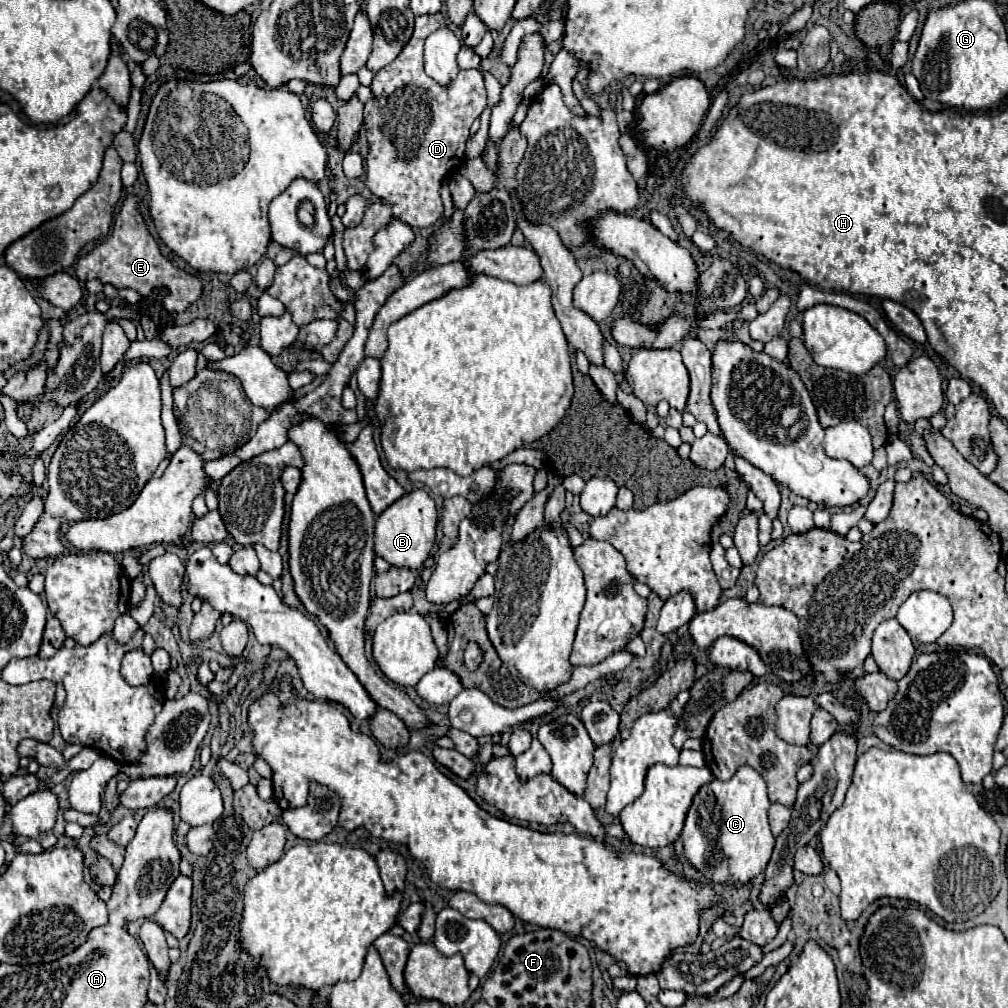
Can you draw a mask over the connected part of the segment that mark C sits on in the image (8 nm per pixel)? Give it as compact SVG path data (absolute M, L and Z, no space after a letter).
M744 765L730 781L704 785L692 801L684 829L682 845L690 865L706 879L718 885L740 887L766 869L774 849L774 837L768 825L768 793L760 773Z

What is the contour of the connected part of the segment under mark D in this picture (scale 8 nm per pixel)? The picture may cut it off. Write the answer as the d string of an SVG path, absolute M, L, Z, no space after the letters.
M442 13L416 17L416 27L406 47L392 63L382 67L372 81L372 91L376 97L364 105L364 129L370 143L370 155L366 157L366 187L370 187L376 195L384 195L384 203L380 207L368 207L362 223L344 231L344 253L350 269L364 269L370 251L374 251L374 235L386 227L392 217L398 217L412 227L428 227L442 217L440 183L450 173L450 169L464 163L464 145L470 137L470 125L476 117L480 117L488 103L484 79L478 69L460 70L451 87L436 83L424 73L424 41L432 31L442 27L446 27Z

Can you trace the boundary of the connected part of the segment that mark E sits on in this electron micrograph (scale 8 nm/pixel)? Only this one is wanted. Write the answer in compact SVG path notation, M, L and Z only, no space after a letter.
M126 197L118 217L114 219L114 231L112 235L100 243L92 253L84 255L76 263L76 277L84 283L88 279L98 279L102 283L114 285L116 289L134 289L140 295L148 295L156 287L164 287L167 294L163 304L166 309L174 309L183 312L188 309L190 303L194 303L202 293L202 283L198 277L188 275L186 271L174 267L158 249L158 243L148 233L146 223L138 211L138 199Z

